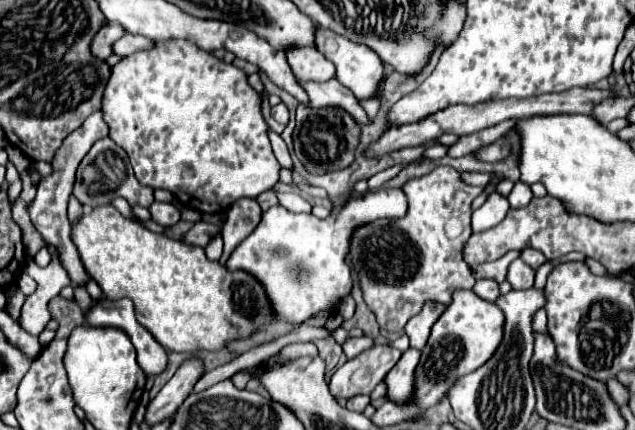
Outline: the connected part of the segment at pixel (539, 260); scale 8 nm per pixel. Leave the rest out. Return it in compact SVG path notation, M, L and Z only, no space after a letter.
M524 249L520 259L522 259L522 261L526 261L532 269L538 269L540 265L544 265L544 263L546 263L546 257L544 257L540 251L536 251L536 249Z

